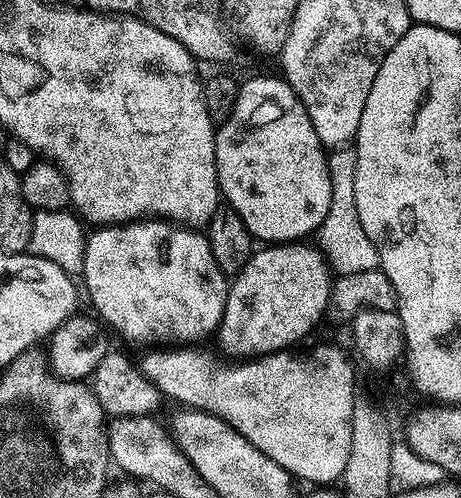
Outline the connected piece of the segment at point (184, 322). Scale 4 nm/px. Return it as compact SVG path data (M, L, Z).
M147 218L129 224L117 226L102 226L89 233L86 242L86 257L82 263L81 279L86 279L86 292L94 303L93 311L100 317L103 325L115 328L126 340L134 344L150 344L146 346L194 346L205 336L213 337L218 331L218 323L222 321L224 306L226 305L226 290L228 277L220 270L216 258L212 258L212 246L206 241L201 231L191 230L185 226L175 226L173 223L157 218Z

